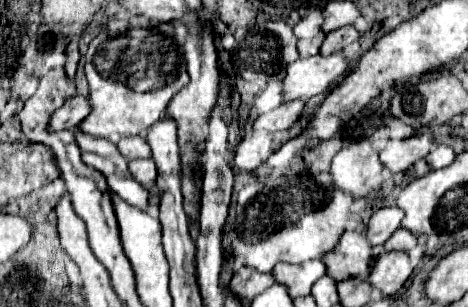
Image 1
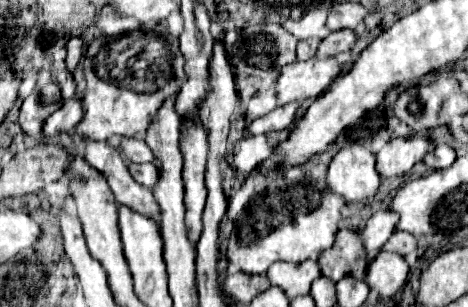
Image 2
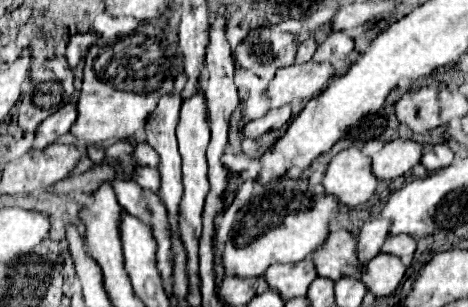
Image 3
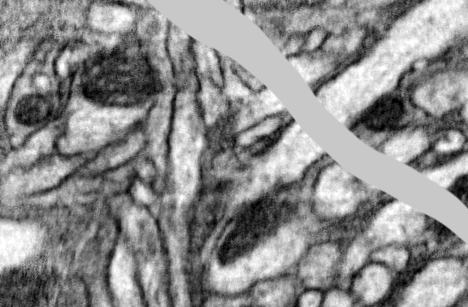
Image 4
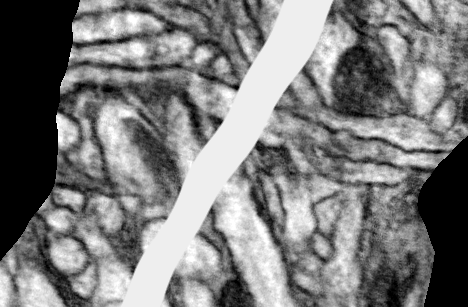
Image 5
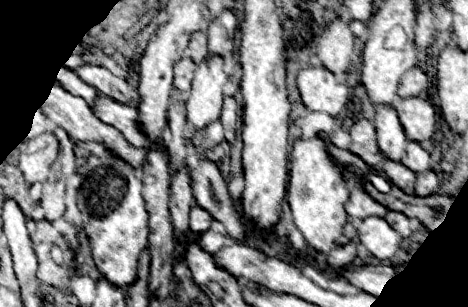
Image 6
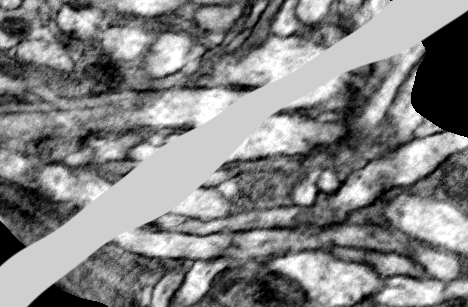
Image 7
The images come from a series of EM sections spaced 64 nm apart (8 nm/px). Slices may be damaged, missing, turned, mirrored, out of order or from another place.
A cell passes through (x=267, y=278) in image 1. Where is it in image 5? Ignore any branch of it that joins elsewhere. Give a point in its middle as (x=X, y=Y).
(x=85, y=99)

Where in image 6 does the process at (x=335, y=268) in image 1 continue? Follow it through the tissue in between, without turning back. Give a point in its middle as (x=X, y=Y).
(x=364, y=143)

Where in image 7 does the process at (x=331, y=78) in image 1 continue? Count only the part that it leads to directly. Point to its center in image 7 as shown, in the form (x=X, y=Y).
(x=208, y=204)

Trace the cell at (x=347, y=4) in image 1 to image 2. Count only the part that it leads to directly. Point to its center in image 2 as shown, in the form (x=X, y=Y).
(x=345, y=16)

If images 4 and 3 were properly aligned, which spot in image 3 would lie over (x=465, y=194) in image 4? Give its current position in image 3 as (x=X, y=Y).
(x=455, y=206)

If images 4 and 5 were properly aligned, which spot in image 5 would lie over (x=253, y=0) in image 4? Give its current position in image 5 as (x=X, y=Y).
(x=374, y=197)

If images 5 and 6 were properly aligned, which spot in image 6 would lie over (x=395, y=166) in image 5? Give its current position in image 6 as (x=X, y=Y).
(x=96, y=86)

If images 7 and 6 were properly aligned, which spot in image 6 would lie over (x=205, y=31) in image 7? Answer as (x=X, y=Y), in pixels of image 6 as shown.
(x=348, y=131)

